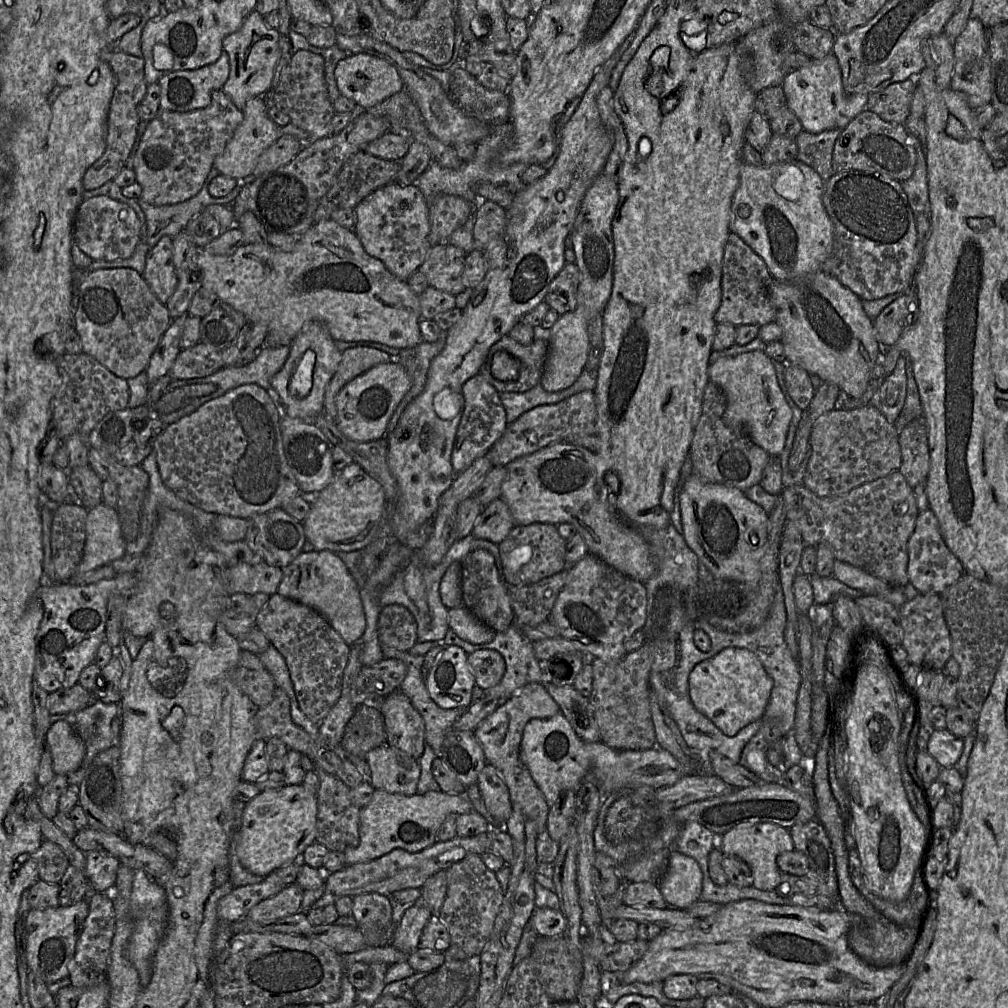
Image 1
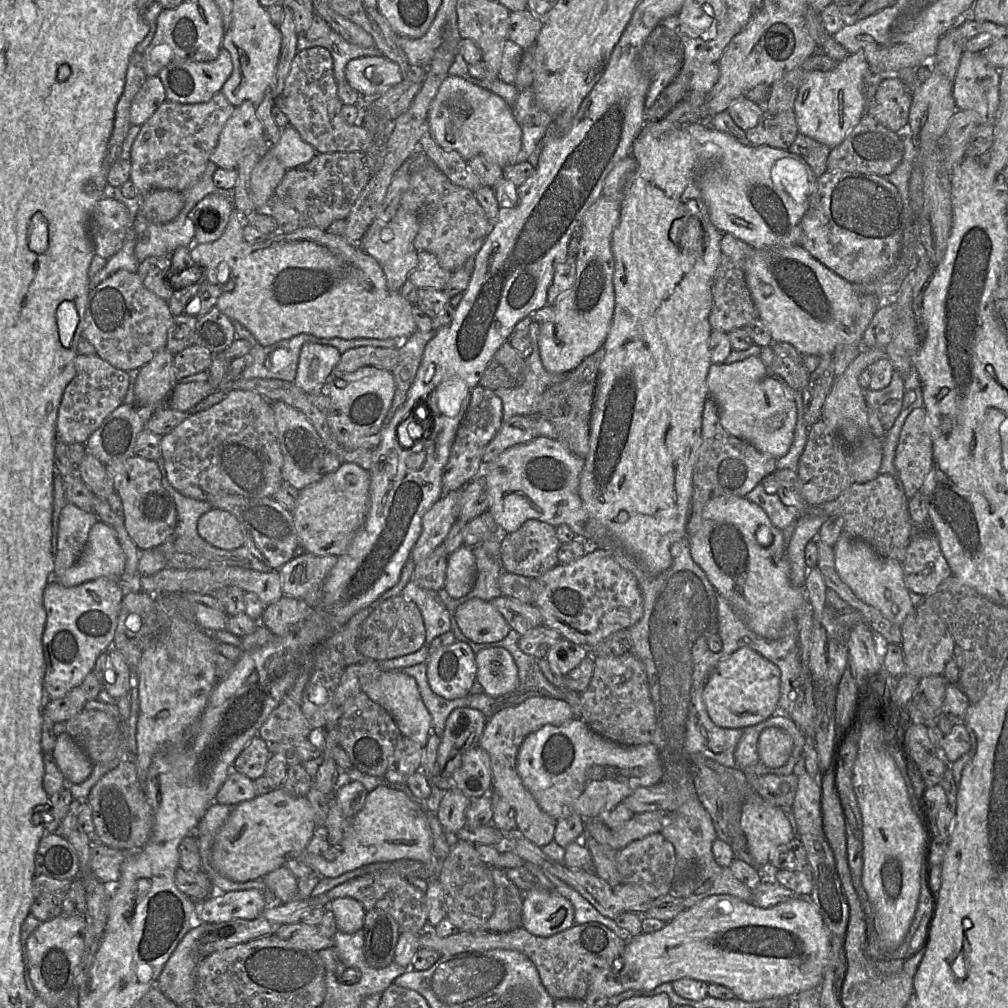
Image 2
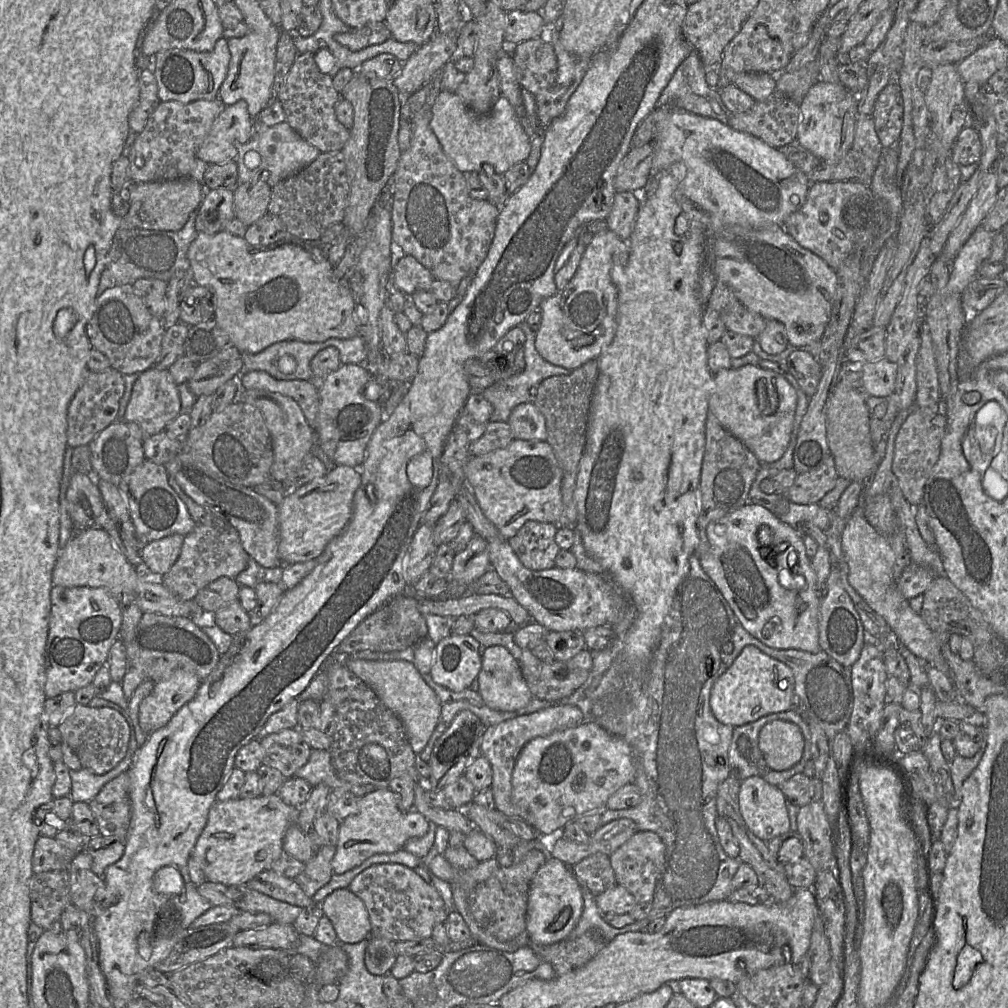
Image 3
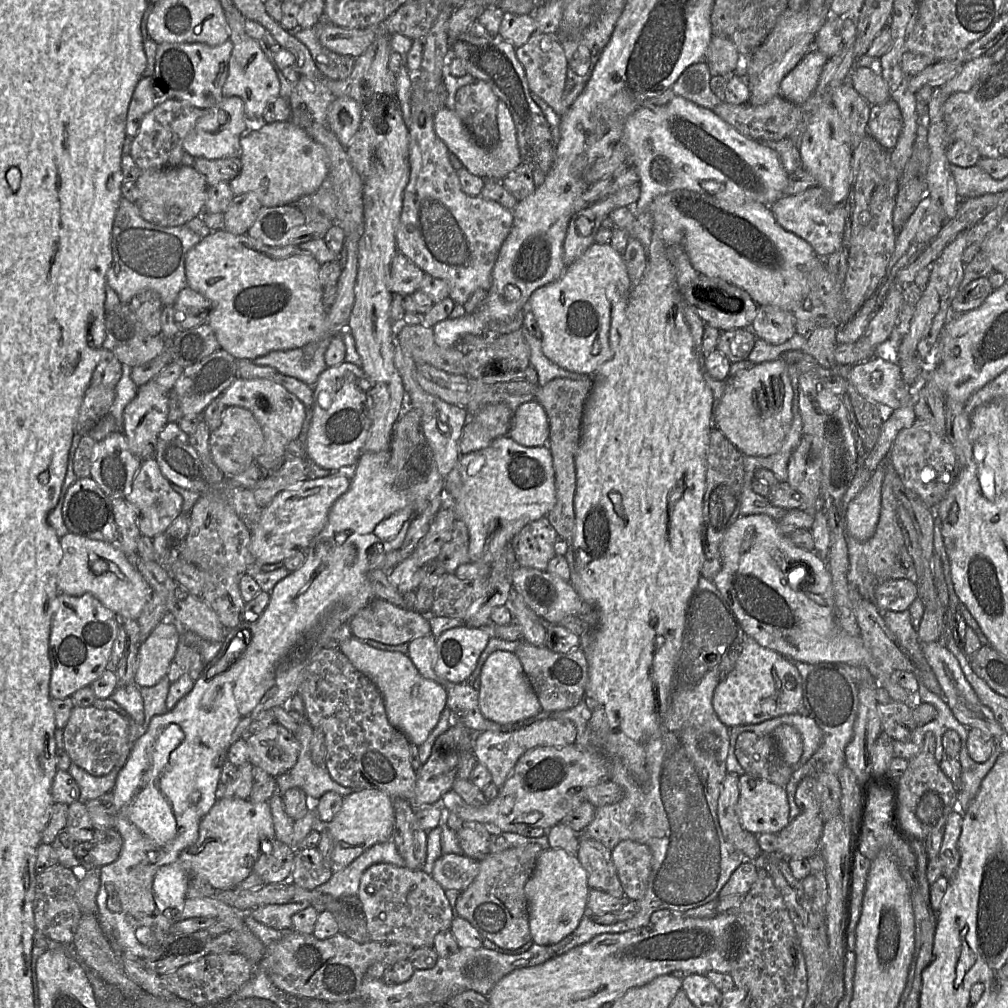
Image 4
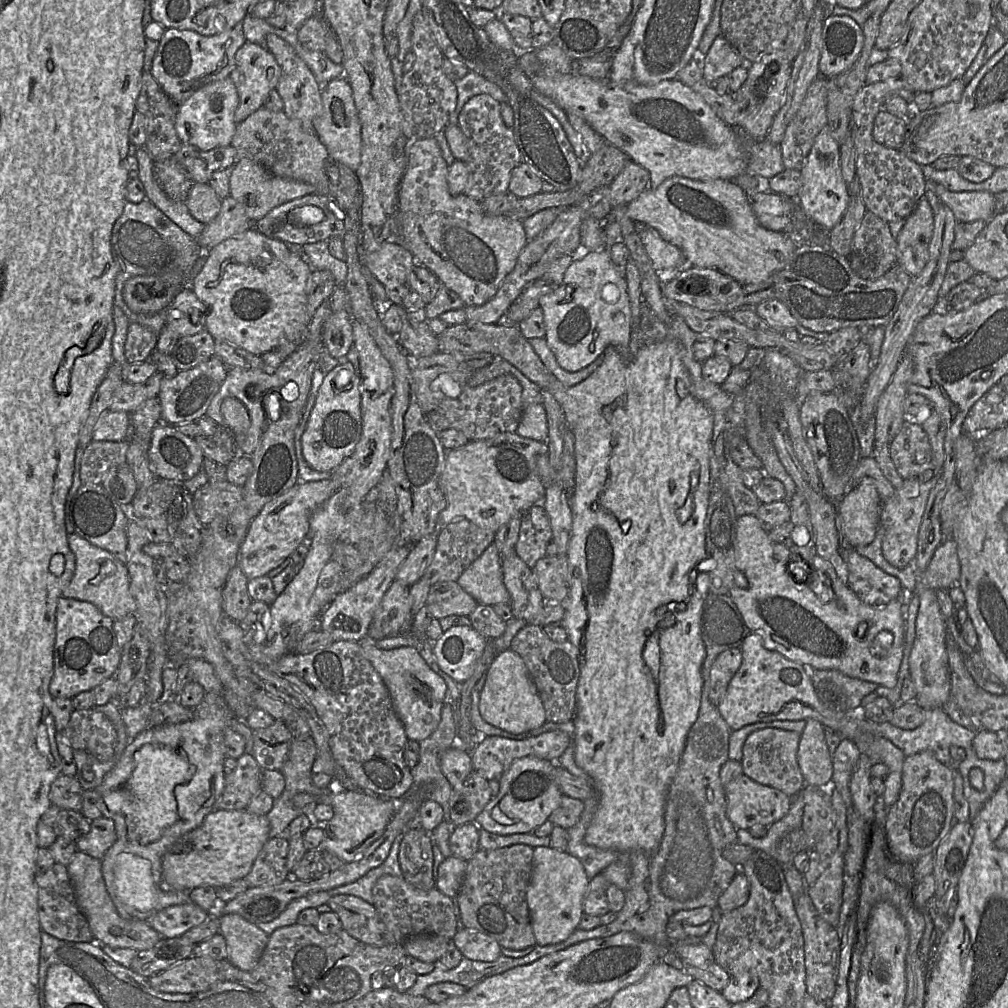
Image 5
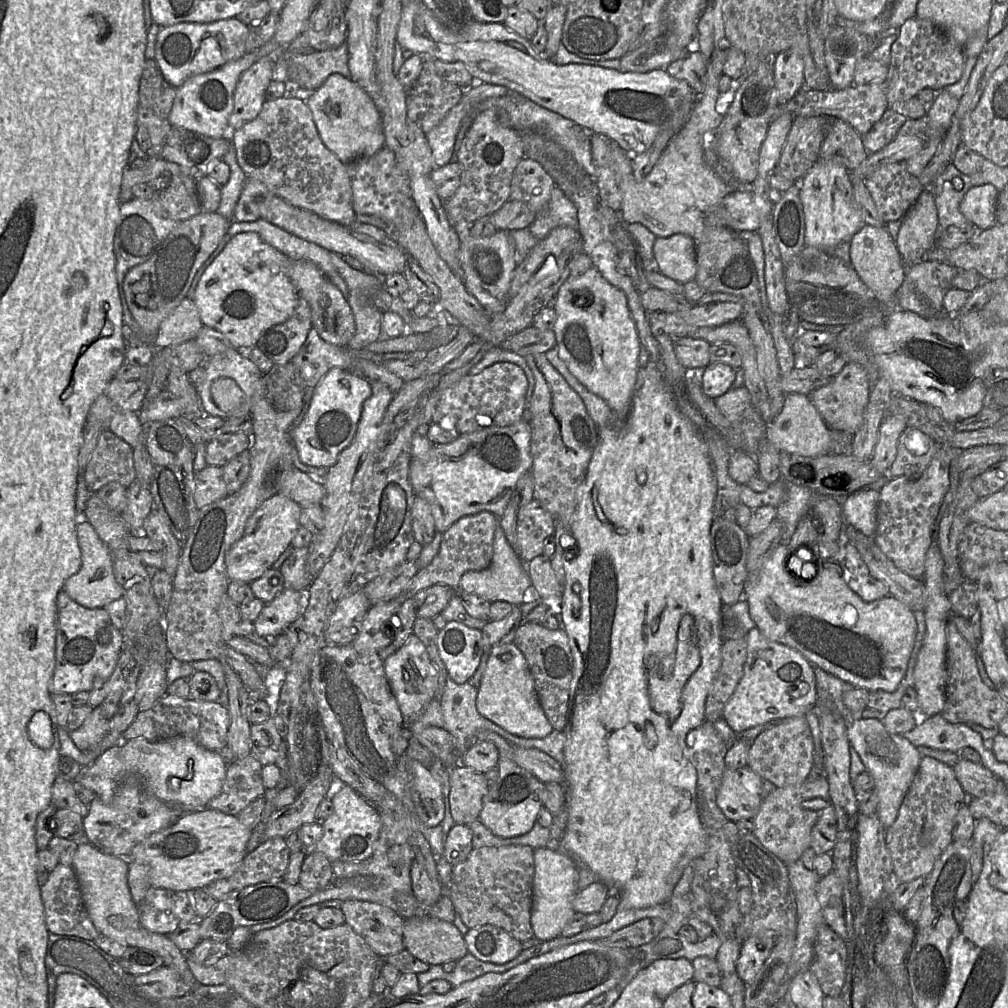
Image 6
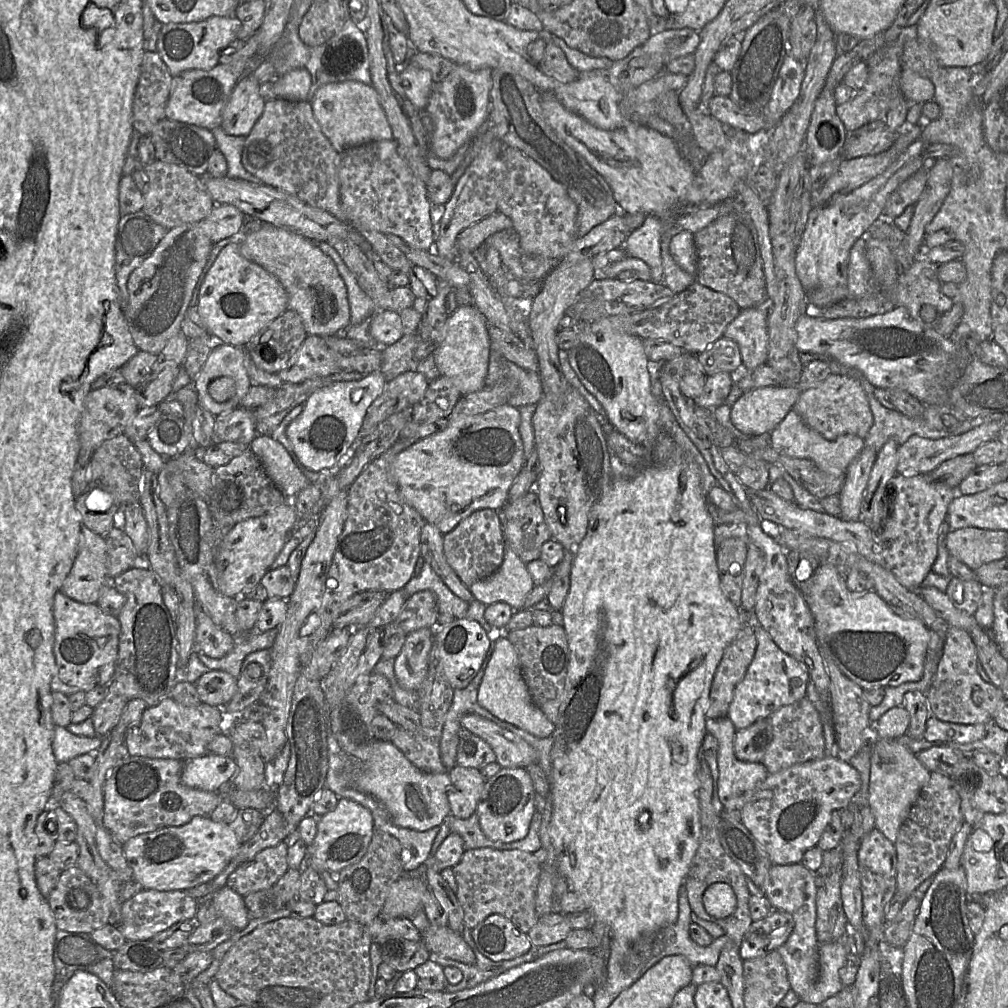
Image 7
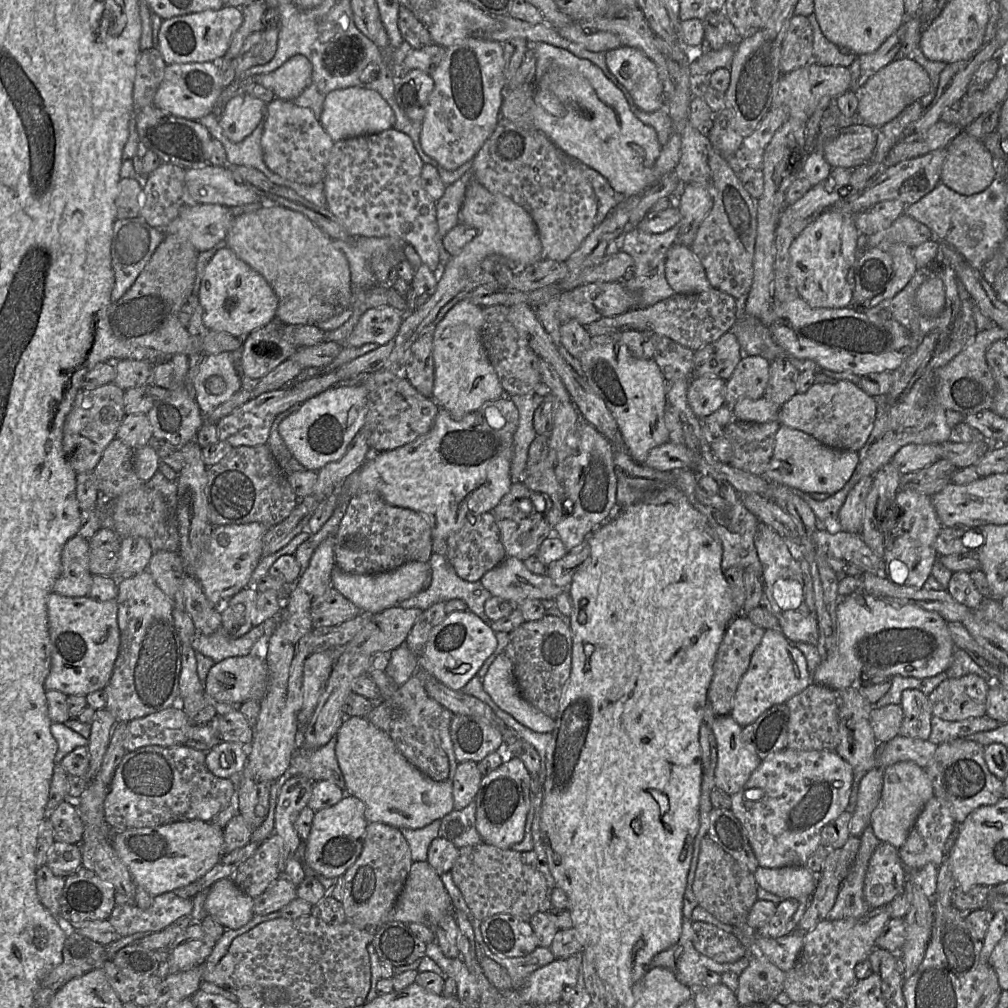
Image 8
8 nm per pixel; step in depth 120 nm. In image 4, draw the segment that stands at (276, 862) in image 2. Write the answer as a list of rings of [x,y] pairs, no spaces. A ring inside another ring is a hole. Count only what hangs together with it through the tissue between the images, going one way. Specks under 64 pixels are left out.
[[[220,796],[201,820],[197,841],[181,852],[180,861],[186,864],[186,869],[190,870],[192,877],[199,876],[206,879],[217,891],[232,889],[251,874],[263,847],[273,839],[275,839],[275,828],[268,801],[253,803],[249,800]]]

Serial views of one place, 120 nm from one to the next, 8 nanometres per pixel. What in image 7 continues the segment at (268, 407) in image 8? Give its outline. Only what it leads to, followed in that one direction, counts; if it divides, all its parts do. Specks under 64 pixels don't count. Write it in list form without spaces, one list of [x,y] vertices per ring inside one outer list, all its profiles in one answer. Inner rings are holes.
[[[238,406],[231,411],[215,416],[212,443],[225,441],[243,443],[250,446],[258,436],[254,409]]]

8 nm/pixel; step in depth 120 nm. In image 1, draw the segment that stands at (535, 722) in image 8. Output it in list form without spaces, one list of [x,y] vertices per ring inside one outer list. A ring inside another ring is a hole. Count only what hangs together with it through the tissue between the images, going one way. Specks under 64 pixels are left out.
[[[481,649],[468,654],[468,665],[475,683],[487,690],[499,684],[504,676],[506,664],[503,656],[493,649]]]

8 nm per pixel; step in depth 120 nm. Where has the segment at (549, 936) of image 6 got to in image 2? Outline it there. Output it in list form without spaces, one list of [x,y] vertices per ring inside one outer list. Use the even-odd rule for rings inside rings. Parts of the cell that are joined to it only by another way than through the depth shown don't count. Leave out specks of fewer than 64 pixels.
[[[533,889],[523,894],[522,925],[535,936],[548,937],[570,928],[574,915],[572,903],[556,890]]]

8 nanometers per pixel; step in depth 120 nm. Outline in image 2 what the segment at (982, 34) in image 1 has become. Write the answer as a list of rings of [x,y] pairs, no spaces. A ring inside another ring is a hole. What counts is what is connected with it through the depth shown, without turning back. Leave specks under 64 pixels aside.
[[[963,52],[953,81],[958,110],[977,112],[982,123],[994,124],[999,105],[999,70],[980,52]]]

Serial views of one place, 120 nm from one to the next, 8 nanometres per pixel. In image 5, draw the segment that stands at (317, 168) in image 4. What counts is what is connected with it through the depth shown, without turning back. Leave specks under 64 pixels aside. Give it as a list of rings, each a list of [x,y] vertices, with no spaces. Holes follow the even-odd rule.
[[[248,158],[238,159],[233,165],[230,171],[229,185],[230,195],[244,205],[246,215],[252,223],[283,203],[316,192],[314,186],[302,181],[275,176],[262,165]]]

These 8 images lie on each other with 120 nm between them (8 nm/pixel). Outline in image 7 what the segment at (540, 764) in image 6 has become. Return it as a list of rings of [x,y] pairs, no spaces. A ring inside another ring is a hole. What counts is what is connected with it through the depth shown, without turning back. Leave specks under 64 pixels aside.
[[[465,714],[461,726],[491,746],[501,767],[527,768],[538,763],[538,753],[527,741],[479,714]]]

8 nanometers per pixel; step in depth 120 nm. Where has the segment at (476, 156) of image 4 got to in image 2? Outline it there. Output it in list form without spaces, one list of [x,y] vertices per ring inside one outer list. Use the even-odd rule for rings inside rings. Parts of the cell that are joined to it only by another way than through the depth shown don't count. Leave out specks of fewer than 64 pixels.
[[[448,75],[441,83],[429,108],[428,129],[440,147],[458,152],[465,161],[482,155],[502,169],[515,163],[522,147],[522,130],[514,118],[512,107],[500,96],[457,76]]]

